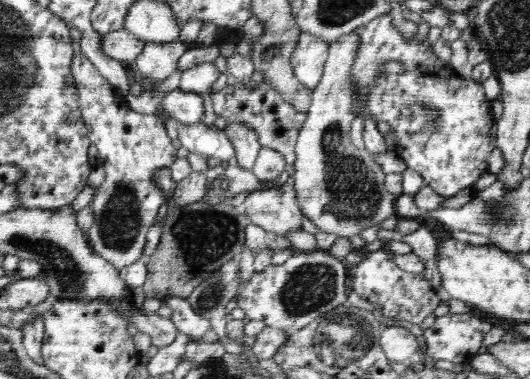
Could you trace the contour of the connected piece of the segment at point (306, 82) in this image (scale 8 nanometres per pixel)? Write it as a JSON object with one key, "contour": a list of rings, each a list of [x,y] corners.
{"contour":[[[301,32],[291,54],[290,62],[297,80],[311,91],[321,79],[328,56],[328,44],[320,37]]]}

